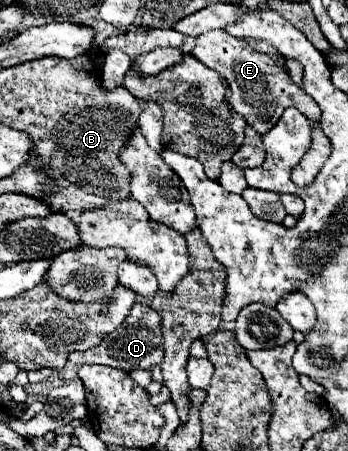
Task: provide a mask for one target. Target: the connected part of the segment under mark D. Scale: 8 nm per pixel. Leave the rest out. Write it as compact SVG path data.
M134 303L134 307L130 309L128 317L124 319L124 323L112 331L110 335L106 335L102 339L100 345L88 349L88 351L74 351L70 353L70 361L76 365L84 365L84 363L98 363L98 365L108 365L108 367L116 367L122 371L134 371L134 369L152 369L154 365L162 363L164 359L164 337L160 331L160 317L154 309L150 309L148 305L142 303Z

